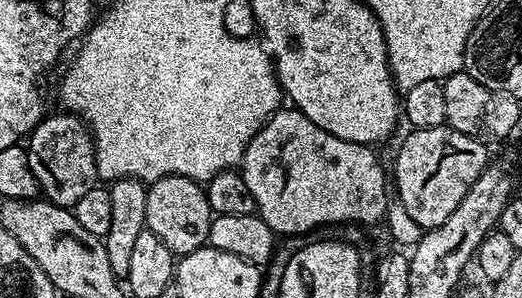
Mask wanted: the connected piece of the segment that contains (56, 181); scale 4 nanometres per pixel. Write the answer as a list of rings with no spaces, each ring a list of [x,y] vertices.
[[[62,114],[42,118],[29,134],[25,150],[44,198],[53,205],[72,208],[98,182],[96,146],[88,126],[78,115]]]

